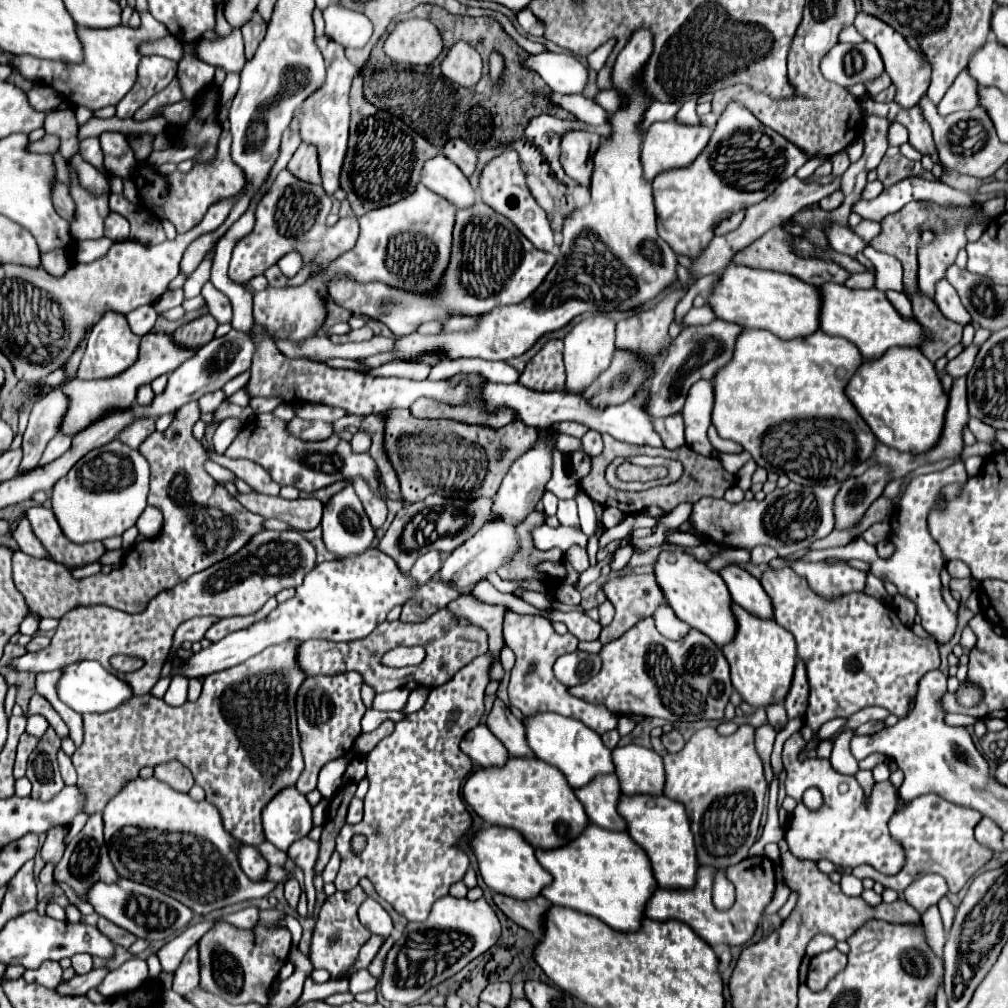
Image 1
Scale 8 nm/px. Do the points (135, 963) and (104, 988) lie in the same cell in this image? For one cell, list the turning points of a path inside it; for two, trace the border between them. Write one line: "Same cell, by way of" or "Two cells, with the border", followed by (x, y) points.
Same cell, by way of (126, 979)

